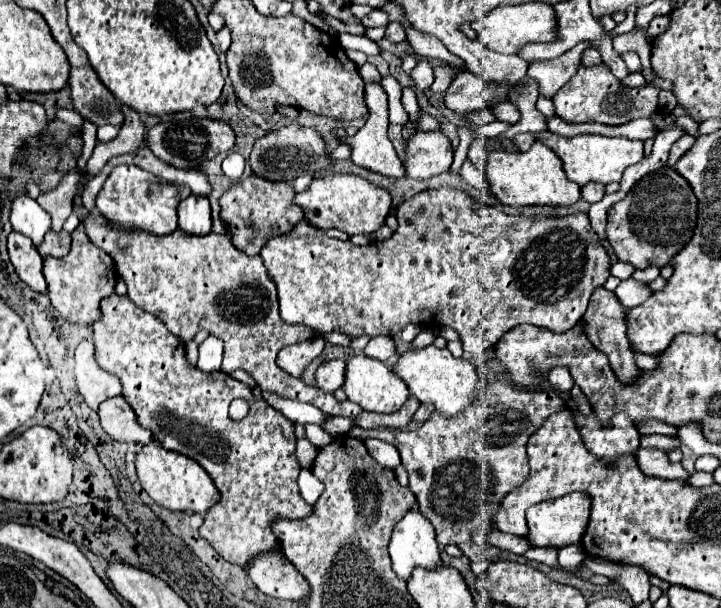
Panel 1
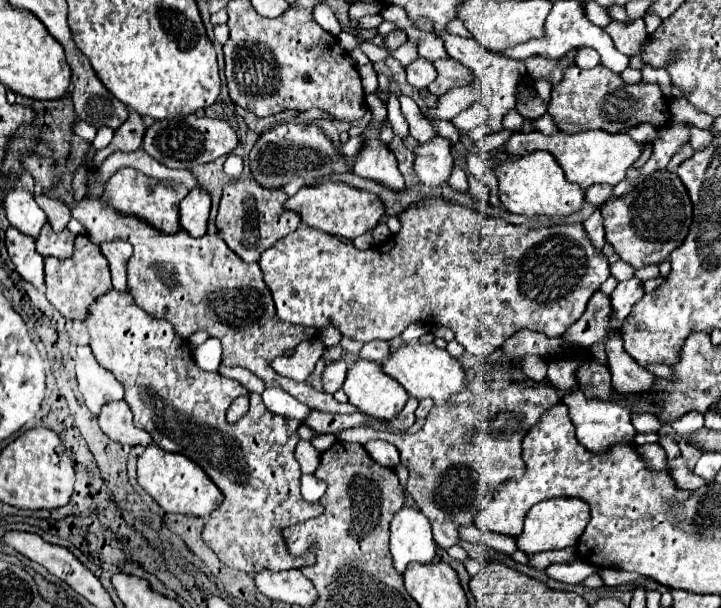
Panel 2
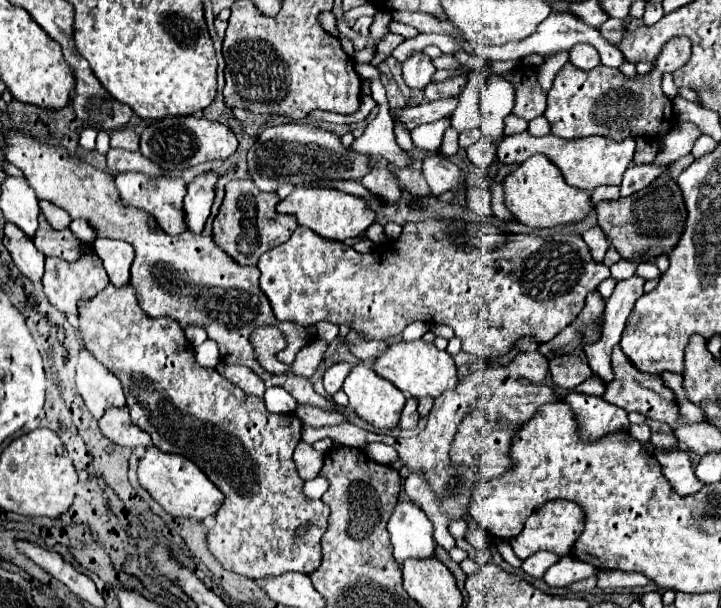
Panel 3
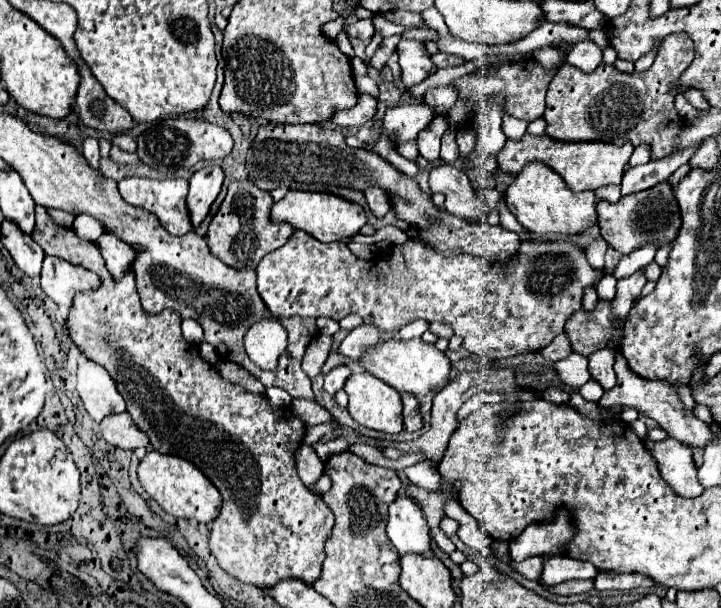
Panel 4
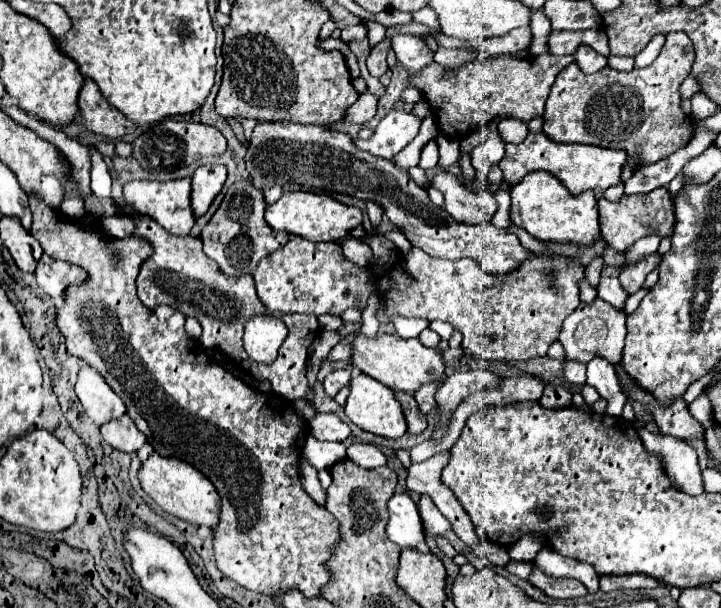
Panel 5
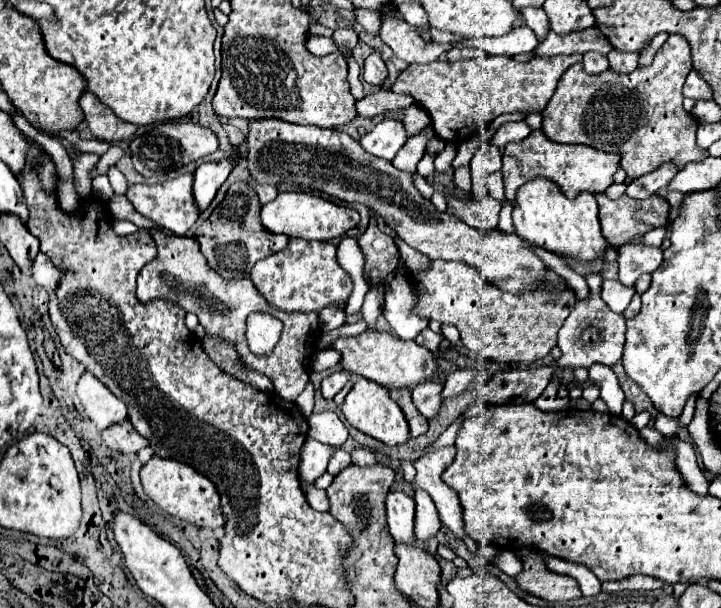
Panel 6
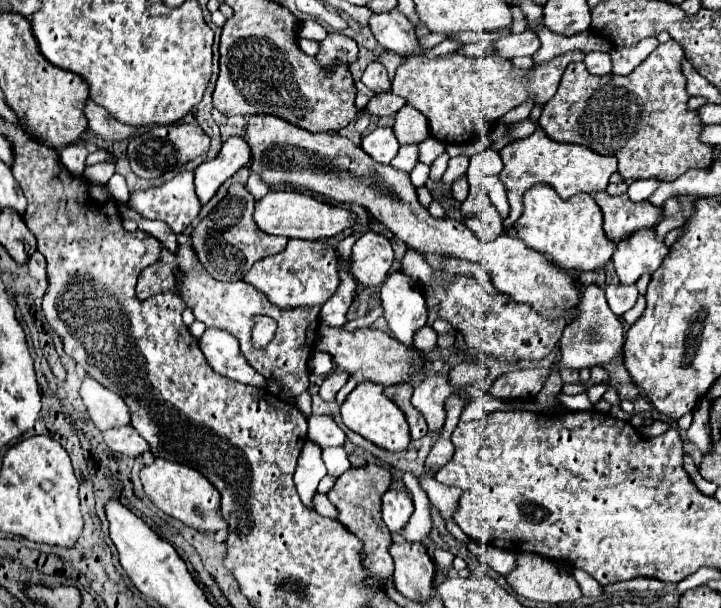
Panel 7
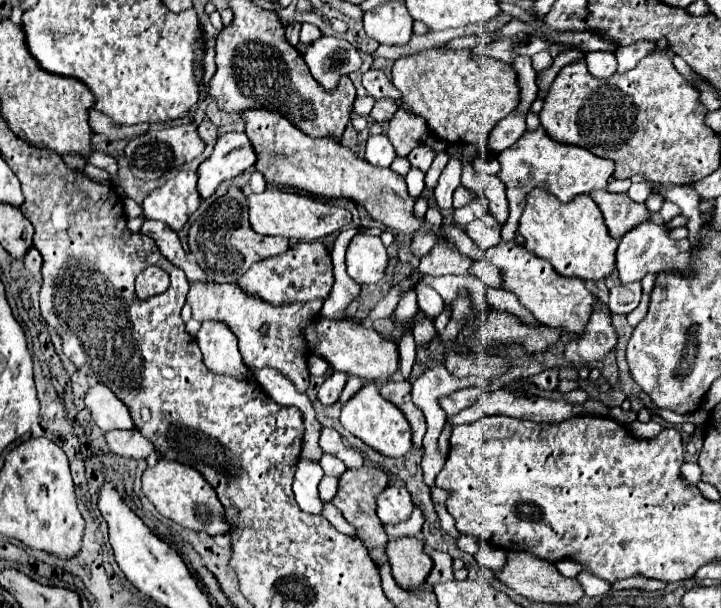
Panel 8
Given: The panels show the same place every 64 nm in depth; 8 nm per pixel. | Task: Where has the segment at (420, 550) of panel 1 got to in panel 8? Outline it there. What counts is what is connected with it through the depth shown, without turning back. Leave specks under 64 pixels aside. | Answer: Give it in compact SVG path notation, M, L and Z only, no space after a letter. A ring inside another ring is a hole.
M386 486L380 496L376 496L376 512L384 524L398 524L408 520L412 510L414 504L406 486Z

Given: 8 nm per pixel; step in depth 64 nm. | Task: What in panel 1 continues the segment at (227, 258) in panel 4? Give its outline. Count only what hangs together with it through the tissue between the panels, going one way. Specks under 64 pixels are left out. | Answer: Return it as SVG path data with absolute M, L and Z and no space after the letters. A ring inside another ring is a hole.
M248 176L236 182L220 198L220 220L226 222L232 244L246 256L256 256L270 238L288 234L298 222L304 220L304 212L292 204L294 190L288 182L270 182L260 176Z

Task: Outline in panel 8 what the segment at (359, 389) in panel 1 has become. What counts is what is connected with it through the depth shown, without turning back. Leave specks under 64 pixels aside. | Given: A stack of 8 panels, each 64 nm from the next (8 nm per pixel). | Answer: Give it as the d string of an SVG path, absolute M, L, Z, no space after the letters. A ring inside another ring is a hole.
M366 384L348 404L344 404L342 414L340 414L340 422L350 434L360 438L364 444L374 448L382 456L400 458L400 456L408 454L412 448L410 424L406 422L404 414L392 402L388 402L380 396L376 384Z

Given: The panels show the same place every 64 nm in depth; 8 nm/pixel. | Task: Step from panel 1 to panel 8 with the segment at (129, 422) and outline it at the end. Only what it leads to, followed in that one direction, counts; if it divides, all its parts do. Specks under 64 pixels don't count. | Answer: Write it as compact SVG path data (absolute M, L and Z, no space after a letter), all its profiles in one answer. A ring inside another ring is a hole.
M136 428L134 430L112 430L106 432L106 442L114 454L144 460L154 452L154 444L146 440Z

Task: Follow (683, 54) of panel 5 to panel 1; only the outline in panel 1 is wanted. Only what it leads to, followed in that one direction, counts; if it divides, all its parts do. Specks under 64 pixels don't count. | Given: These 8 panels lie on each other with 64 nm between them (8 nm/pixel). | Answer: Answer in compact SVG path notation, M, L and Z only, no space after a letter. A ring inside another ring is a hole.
M598 64L592 68L580 66L578 72L554 94L554 112L564 122L582 124L582 122L600 122L608 126L620 126L636 118L652 118L660 114L658 104L658 88L644 84L640 88L628 88L612 76L606 64Z

